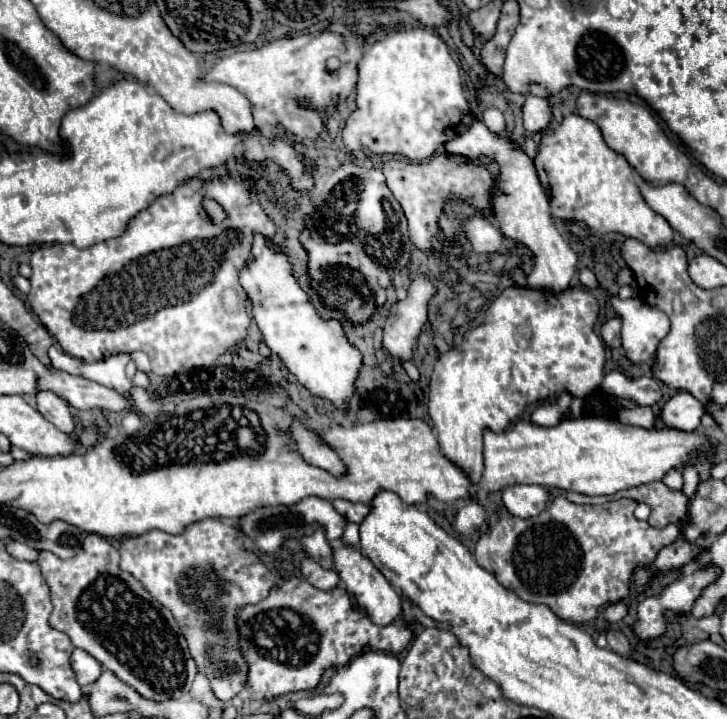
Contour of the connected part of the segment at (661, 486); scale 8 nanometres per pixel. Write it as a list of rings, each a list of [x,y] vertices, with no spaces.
[[[663,481],[629,487],[615,495],[603,495],[603,497],[585,497],[585,495],[579,495],[573,491],[565,493],[565,499],[569,499],[571,503],[579,503],[579,505],[583,505],[583,503],[597,505],[597,503],[605,503],[605,501],[613,501],[613,499],[621,499],[621,497],[629,497],[629,499],[649,505],[651,507],[649,523],[651,523],[651,527],[657,527],[657,529],[663,529],[669,523],[679,523],[687,517],[689,497],[683,491],[671,491]]]

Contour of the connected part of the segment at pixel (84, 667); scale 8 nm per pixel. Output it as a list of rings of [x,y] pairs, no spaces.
[[[73,649],[71,653],[71,667],[77,675],[77,683],[83,687],[83,685],[89,685],[93,683],[99,675],[101,675],[101,665],[97,659],[93,659],[87,651],[83,649]]]

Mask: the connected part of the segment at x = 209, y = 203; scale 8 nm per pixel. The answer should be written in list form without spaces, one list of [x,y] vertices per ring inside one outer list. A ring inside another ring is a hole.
[[[203,199],[203,211],[207,219],[213,223],[221,223],[223,219],[227,219],[227,213],[223,211],[223,207],[219,207],[219,203],[213,199]]]

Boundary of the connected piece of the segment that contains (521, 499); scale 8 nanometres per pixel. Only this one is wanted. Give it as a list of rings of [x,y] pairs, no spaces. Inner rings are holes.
[[[511,485],[503,489],[501,499],[511,515],[527,519],[545,509],[549,493],[539,485]]]

